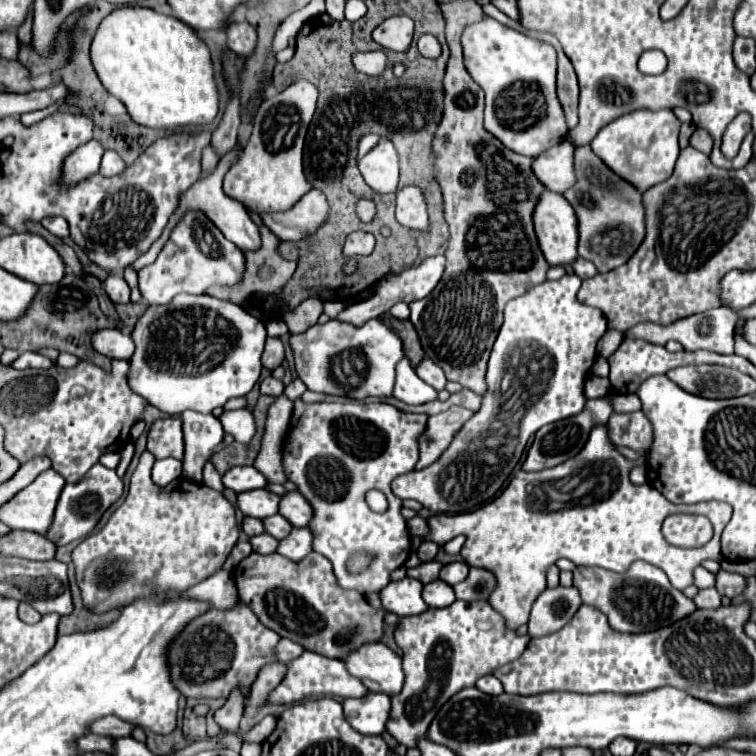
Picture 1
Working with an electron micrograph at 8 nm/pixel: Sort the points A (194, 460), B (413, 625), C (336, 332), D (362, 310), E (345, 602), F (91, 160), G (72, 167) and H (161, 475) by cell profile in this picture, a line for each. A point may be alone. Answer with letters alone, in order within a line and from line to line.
A
B
C
D
E
F G
H

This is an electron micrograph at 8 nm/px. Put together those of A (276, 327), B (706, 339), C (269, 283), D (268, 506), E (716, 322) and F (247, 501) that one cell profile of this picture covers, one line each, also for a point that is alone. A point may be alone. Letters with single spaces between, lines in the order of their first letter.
A
B E
C
D F

